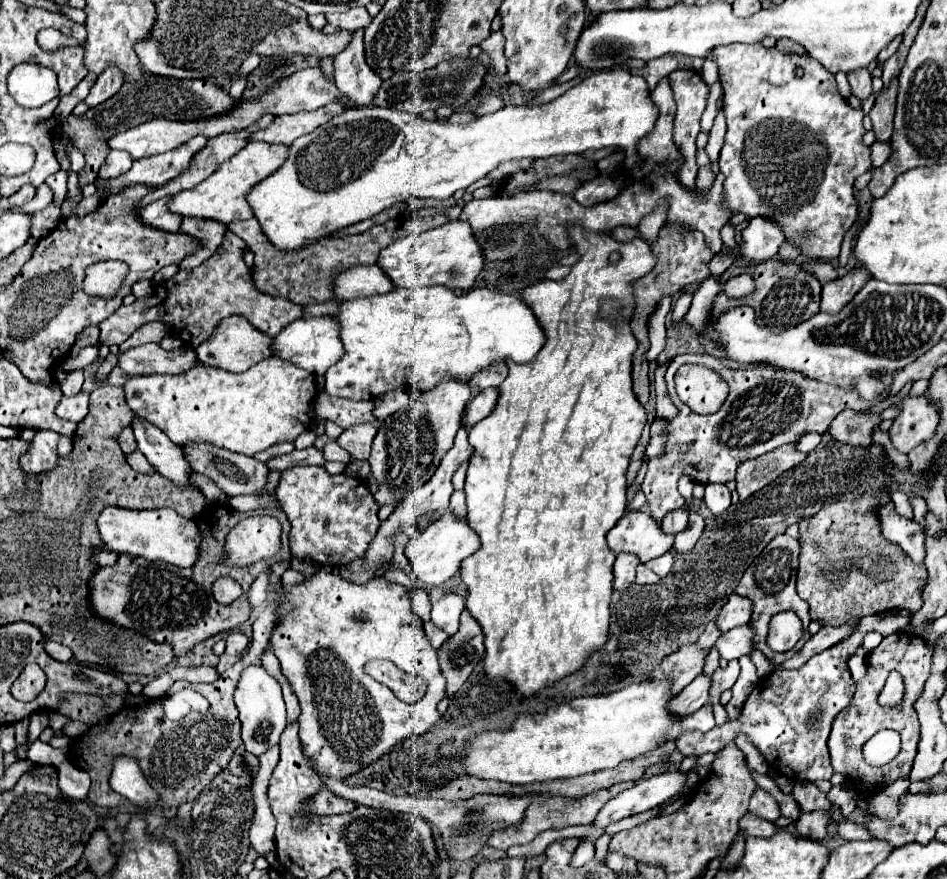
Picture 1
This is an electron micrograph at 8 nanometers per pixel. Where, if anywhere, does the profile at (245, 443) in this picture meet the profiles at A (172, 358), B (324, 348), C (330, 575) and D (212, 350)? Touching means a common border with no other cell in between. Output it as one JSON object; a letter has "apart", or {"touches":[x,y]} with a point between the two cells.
{"A":{"touches":[165,373]},"B":{"touches":[295,364]},"C":"apart","D":{"touches":[232,371]}}

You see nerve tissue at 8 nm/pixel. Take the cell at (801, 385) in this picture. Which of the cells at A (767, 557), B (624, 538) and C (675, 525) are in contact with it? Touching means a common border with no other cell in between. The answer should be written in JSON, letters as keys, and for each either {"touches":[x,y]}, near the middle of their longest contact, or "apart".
{"A":"apart","B":{"touches":[654,519]},"C":{"touches":[669,511]}}

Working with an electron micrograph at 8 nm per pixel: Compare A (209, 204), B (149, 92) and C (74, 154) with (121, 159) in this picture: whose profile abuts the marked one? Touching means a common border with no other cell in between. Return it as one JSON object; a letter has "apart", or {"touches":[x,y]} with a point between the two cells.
{"A":"apart","B":{"touches":[101,165]},"C":"apart"}

